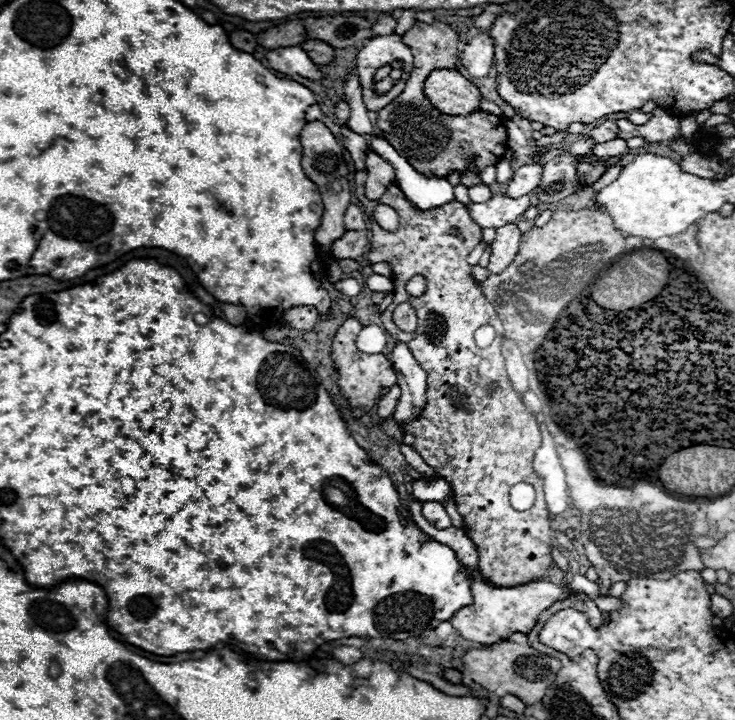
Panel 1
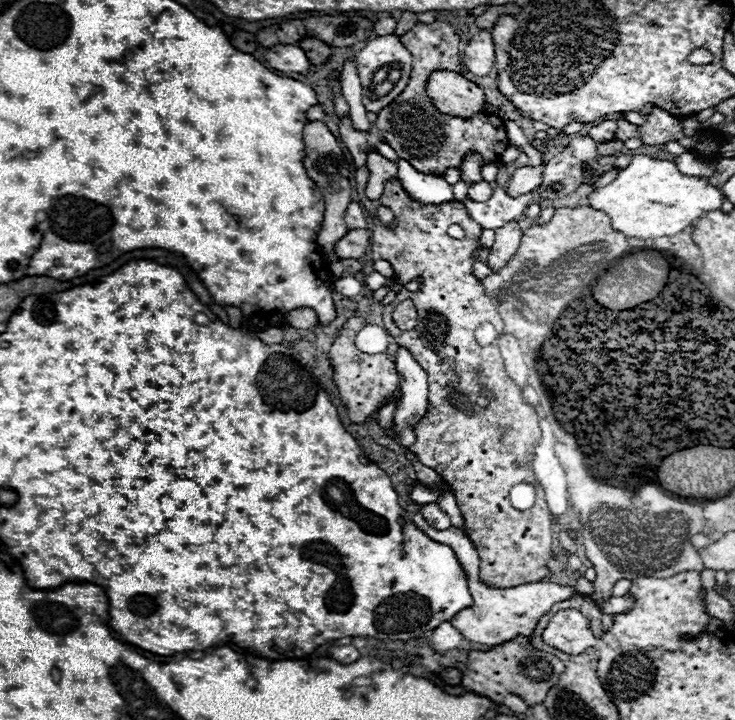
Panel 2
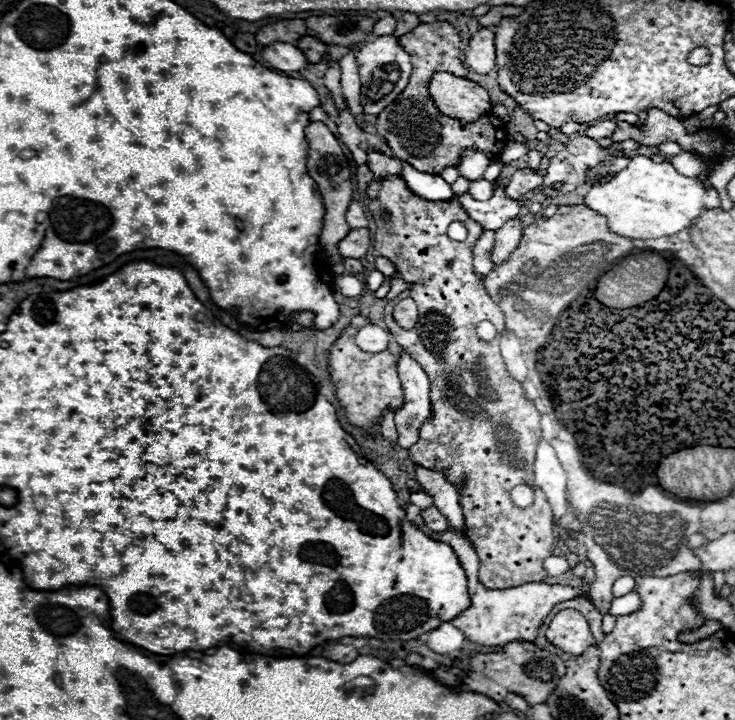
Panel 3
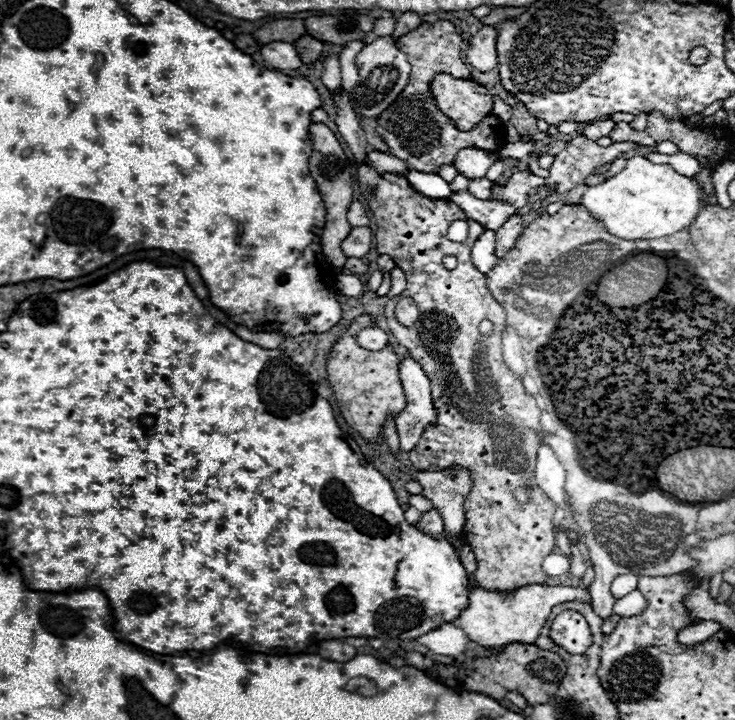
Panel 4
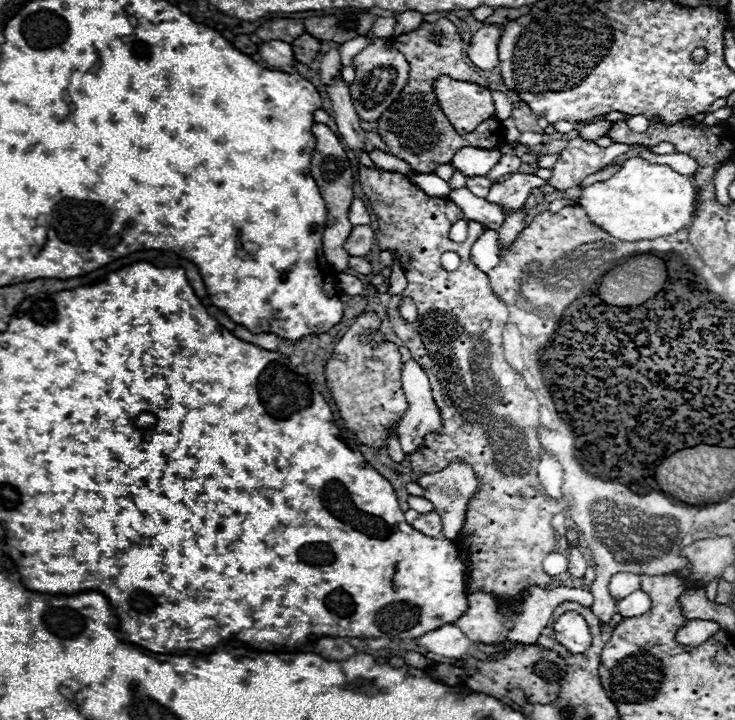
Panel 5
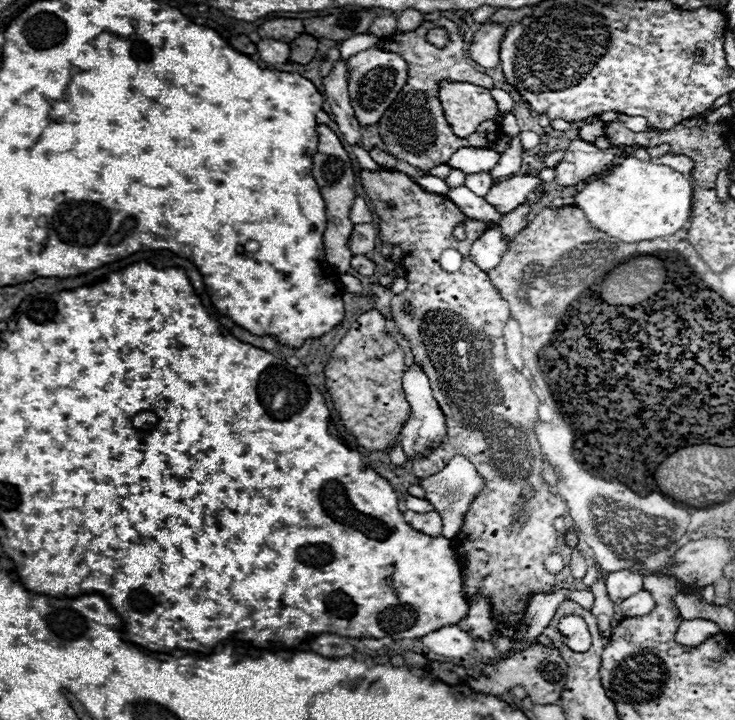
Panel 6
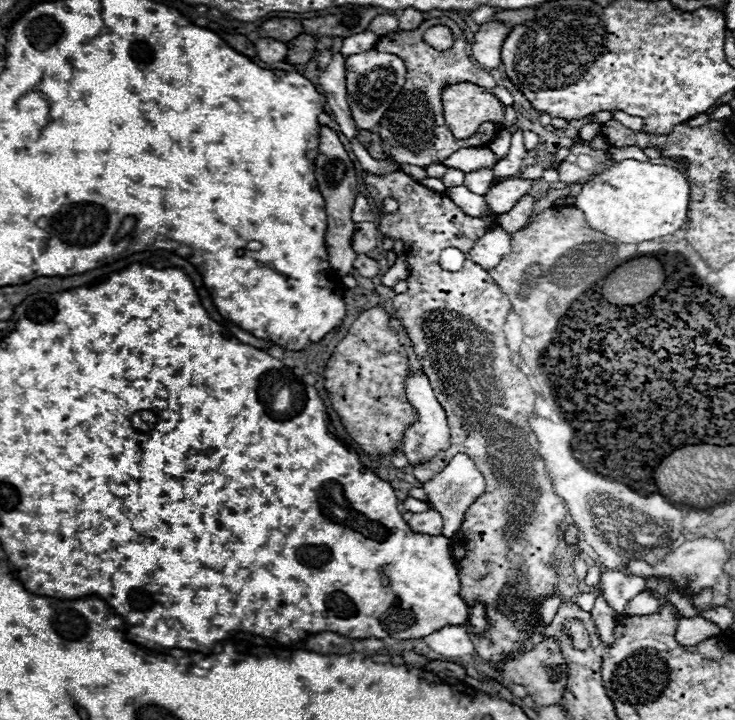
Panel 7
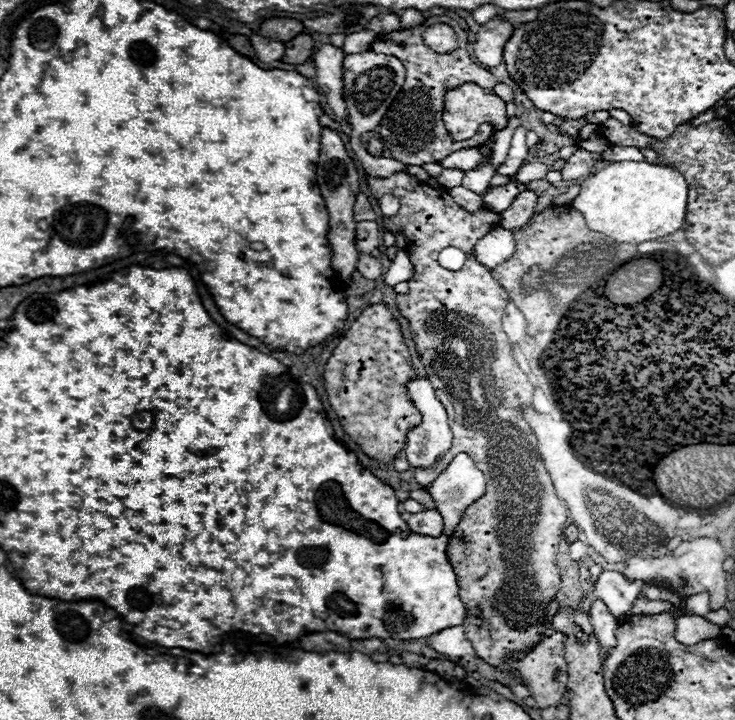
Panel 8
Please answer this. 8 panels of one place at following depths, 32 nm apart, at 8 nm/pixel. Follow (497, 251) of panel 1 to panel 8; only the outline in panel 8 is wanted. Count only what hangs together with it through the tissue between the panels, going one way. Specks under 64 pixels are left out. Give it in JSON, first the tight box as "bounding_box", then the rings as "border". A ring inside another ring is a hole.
{"bounding_box":[500,190,538,230],"border":[[[524,190],[520,192],[514,202],[510,204],[508,210],[502,212],[502,222],[500,226],[508,228],[508,230],[520,230],[522,226],[528,224],[528,220],[534,216],[534,206],[538,202],[538,196],[534,190]]]}

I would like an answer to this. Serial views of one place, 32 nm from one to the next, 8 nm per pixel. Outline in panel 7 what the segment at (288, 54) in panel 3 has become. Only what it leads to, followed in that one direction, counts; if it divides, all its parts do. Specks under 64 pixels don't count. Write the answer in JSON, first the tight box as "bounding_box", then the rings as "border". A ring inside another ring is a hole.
{"bounding_box":[254,38,286,64],"border":[[[256,38],[254,40],[254,48],[258,52],[258,58],[266,64],[272,64],[272,62],[282,62],[286,58],[286,44],[278,42],[278,40],[266,40],[266,38]]]}

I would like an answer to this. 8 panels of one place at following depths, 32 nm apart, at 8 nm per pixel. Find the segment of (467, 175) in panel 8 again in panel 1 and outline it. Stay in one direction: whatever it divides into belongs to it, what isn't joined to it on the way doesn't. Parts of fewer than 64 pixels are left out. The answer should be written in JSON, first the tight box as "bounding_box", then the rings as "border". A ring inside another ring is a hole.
{"bounding_box":[468,182,492,202],"border":[[[480,182],[480,184],[472,186],[472,188],[468,188],[468,196],[470,196],[472,202],[486,202],[486,200],[492,198],[492,190],[490,190],[490,186]]]}

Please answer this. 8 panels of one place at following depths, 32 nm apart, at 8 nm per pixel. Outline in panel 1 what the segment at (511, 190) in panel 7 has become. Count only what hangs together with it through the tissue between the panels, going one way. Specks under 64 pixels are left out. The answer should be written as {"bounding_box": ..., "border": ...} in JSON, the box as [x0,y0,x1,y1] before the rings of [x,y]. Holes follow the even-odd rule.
{"bounding_box":[506,164,542,198],"border":[[[540,164],[520,166],[506,186],[506,196],[520,198],[524,194],[530,194],[534,188],[538,188],[540,180],[542,180],[542,166]]]}

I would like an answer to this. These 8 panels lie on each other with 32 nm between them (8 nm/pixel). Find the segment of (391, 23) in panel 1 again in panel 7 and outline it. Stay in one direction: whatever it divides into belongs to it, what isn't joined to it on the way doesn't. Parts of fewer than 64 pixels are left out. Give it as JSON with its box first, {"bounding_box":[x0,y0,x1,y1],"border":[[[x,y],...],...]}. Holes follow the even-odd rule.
{"bounding_box":[368,14,398,36],"border":[[[380,14],[378,18],[374,18],[368,26],[368,30],[372,30],[374,34],[382,36],[382,34],[390,34],[394,30],[398,30],[398,18],[392,14]]]}

